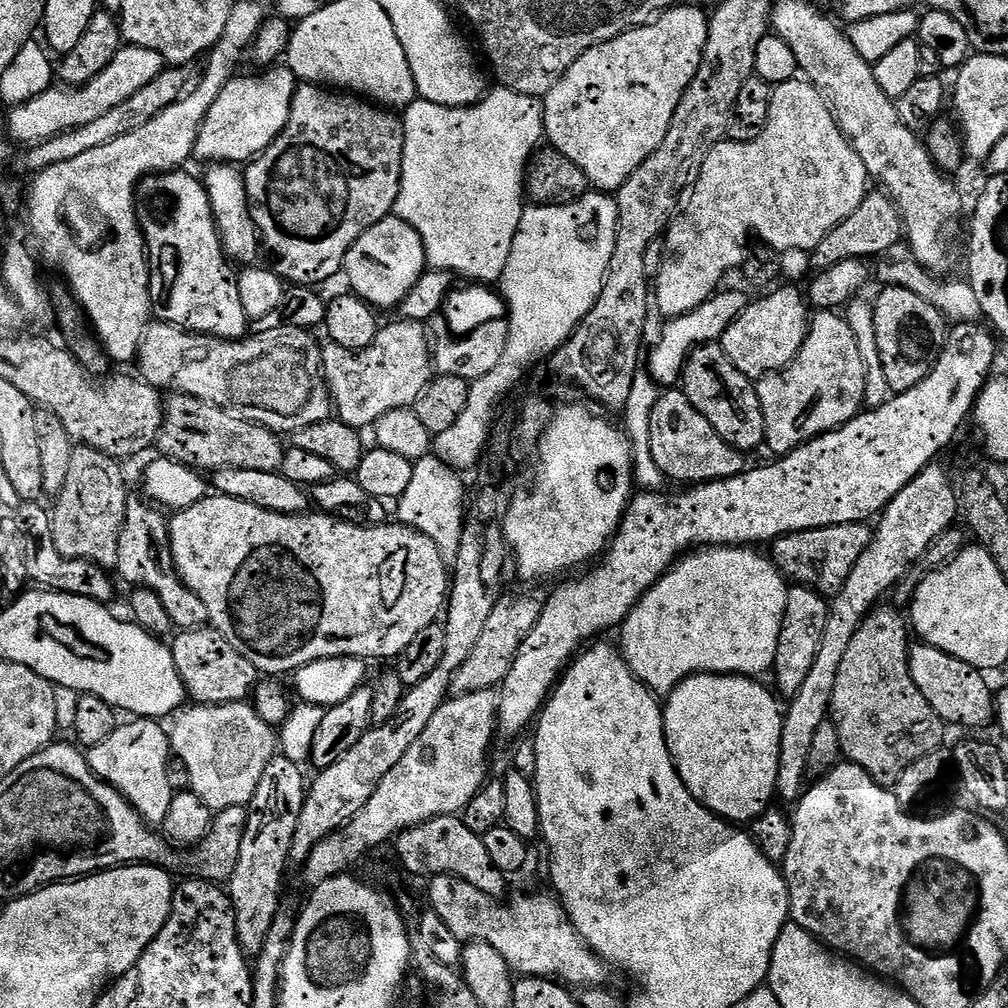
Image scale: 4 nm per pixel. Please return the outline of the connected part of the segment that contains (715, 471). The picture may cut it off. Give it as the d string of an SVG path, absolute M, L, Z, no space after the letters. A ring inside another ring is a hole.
M683 390L665 391L654 406L654 414L650 414L650 454L654 454L654 462L661 474L669 481L677 480L680 486L725 480L746 468L745 453L730 447L721 438L718 430L694 410Z

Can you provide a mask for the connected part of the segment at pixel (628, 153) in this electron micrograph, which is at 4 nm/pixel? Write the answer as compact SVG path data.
M665 10L660 13L658 18L651 21L650 26L631 28L627 34L616 36L607 44L597 44L591 52L582 53L580 59L572 63L572 68L566 70L563 81L557 84L546 97L544 134L547 143L551 147L557 148L562 154L566 154L566 158L570 158L570 162L574 162L574 166L578 166L578 170L582 170L582 174L586 174L588 183L593 189L605 194L619 192L620 187L626 182L626 178L630 178L630 174L634 174L634 170L638 170L638 166L642 166L642 162L646 162L646 158L650 158L650 154L654 154L654 150L658 150L658 146L662 146L666 134L670 131L670 122L674 122L674 110L678 106L678 102L682 102L682 94L690 86L692 76L698 74L698 66L708 37L709 17L703 16L700 12L680 11Z

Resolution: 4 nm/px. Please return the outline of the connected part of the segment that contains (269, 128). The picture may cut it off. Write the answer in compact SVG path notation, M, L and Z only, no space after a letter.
M272 66L261 76L237 74L214 98L214 106L200 124L196 139L195 159L207 162L227 162L237 166L256 159L282 134L290 118L290 106L298 81L287 66Z

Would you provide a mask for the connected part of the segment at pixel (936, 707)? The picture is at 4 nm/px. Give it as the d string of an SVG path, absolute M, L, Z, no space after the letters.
M916 642L908 649L910 662L910 678L914 678L914 686L922 690L922 698L930 702L934 714L938 714L945 725L961 724L964 728L980 728L983 724L992 724L994 720L994 691L981 669L970 666L970 662L962 662L962 658L954 658L942 650L923 642Z

